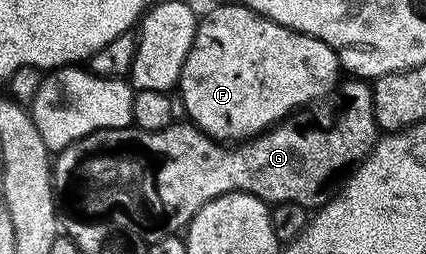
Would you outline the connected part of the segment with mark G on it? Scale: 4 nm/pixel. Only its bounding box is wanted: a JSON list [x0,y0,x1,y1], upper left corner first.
[120,78,378,229]

